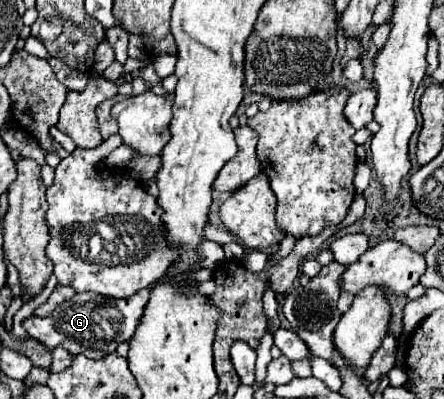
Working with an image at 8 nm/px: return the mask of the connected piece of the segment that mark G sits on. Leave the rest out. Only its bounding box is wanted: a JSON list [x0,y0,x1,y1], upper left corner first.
[23,281,158,360]

